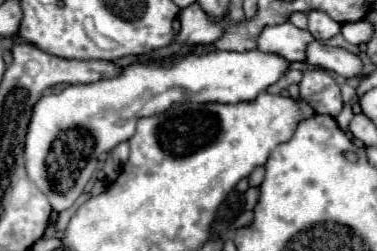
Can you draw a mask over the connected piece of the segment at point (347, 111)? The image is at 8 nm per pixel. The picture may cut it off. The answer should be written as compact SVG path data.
M353 96L351 102L343 108L343 112L336 117L338 126L344 131L348 130L348 126L353 118L353 106L355 106L357 102L359 102L359 96Z

